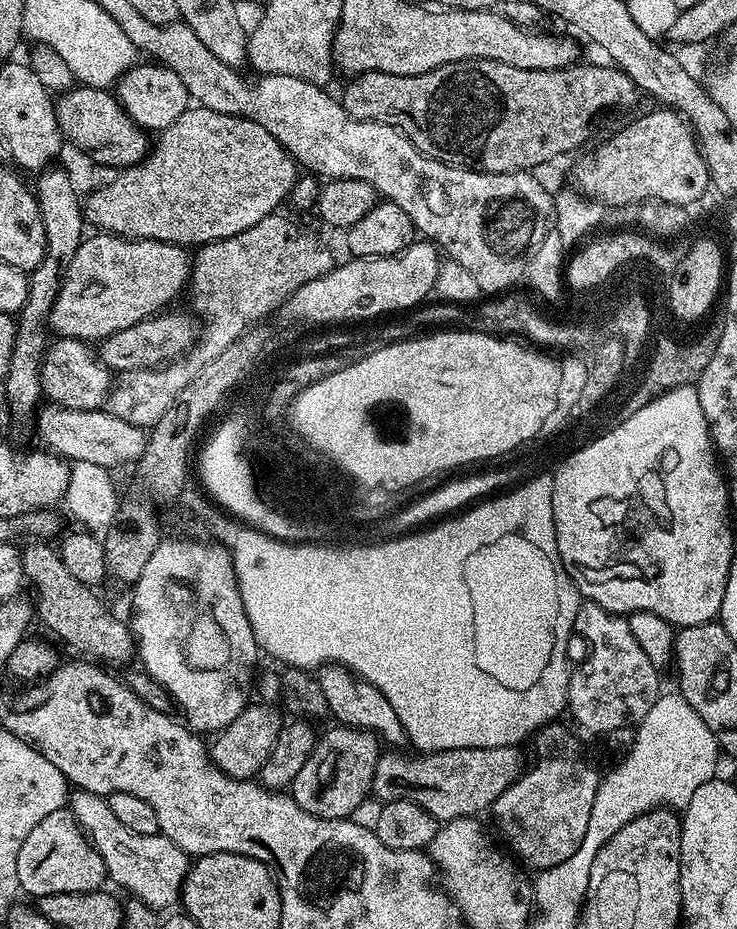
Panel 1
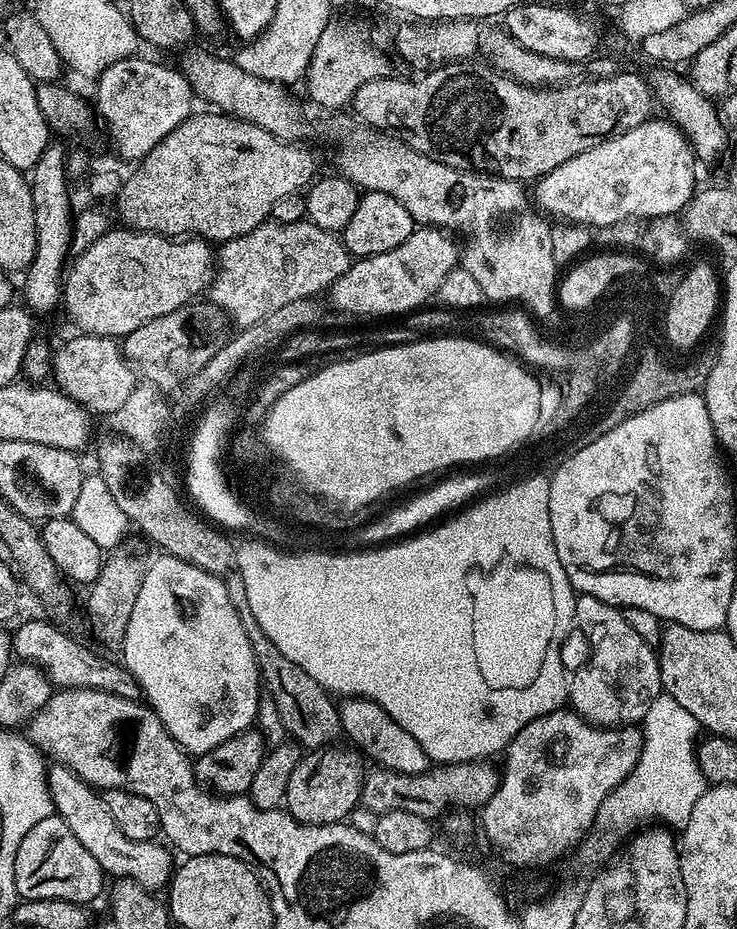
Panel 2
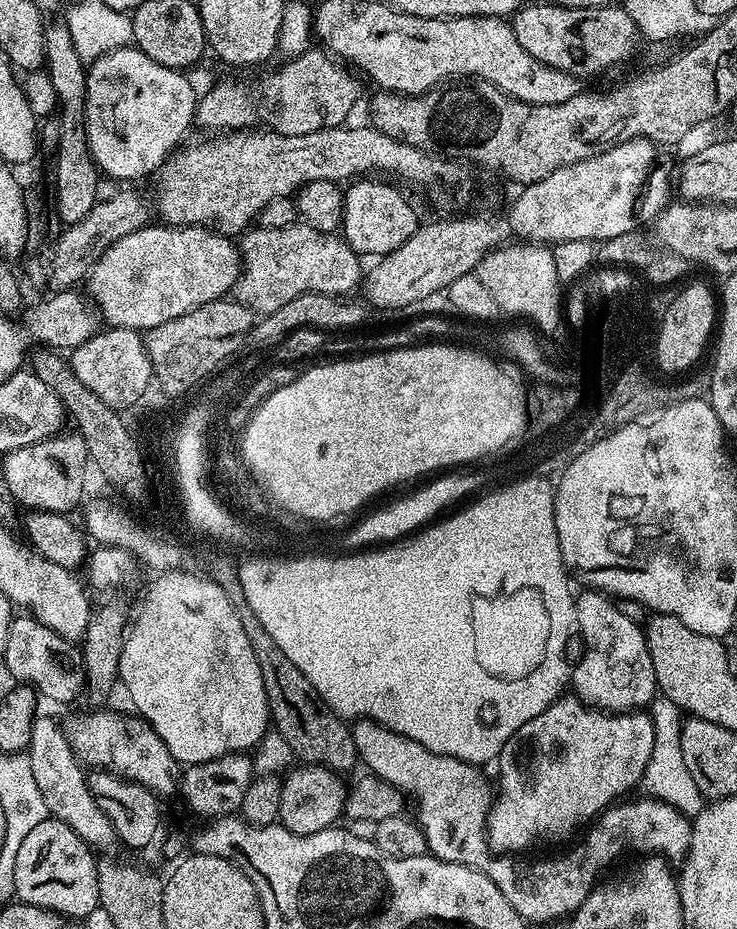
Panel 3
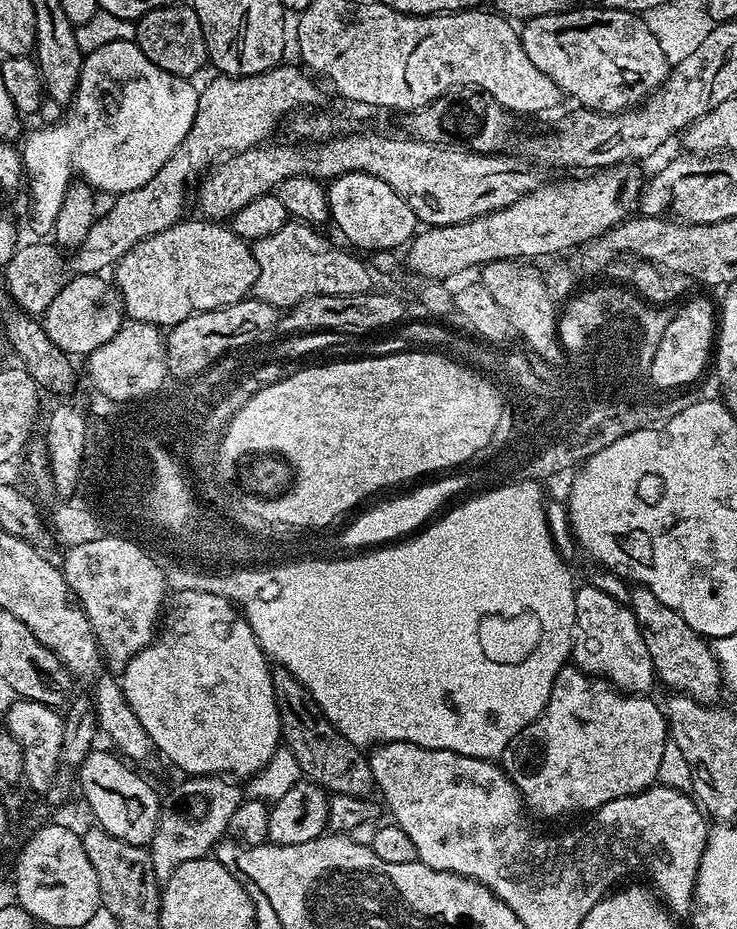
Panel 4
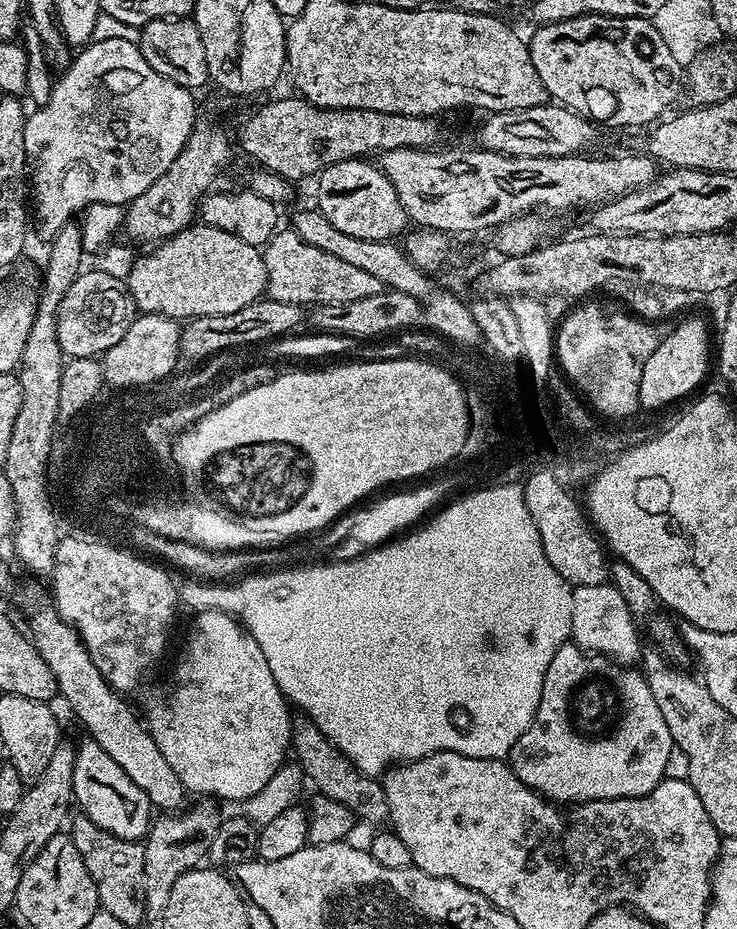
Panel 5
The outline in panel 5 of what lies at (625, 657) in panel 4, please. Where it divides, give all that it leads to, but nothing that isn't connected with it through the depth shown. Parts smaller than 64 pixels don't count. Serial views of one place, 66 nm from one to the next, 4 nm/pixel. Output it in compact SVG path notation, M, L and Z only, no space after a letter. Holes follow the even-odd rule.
M611 582L598 586L578 586L572 589L571 643L592 654L607 656L618 664L632 666L642 656L642 632L630 614L622 594Z

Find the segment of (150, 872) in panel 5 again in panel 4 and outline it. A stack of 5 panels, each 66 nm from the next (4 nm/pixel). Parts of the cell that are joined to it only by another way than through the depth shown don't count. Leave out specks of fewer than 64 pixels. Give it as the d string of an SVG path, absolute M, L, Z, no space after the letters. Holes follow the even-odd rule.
M188 776L169 796L165 795L160 802L158 830L154 830L150 845L157 881L168 880L182 862L205 859L225 839L230 817L238 810L241 799L241 785L229 782L224 776Z

